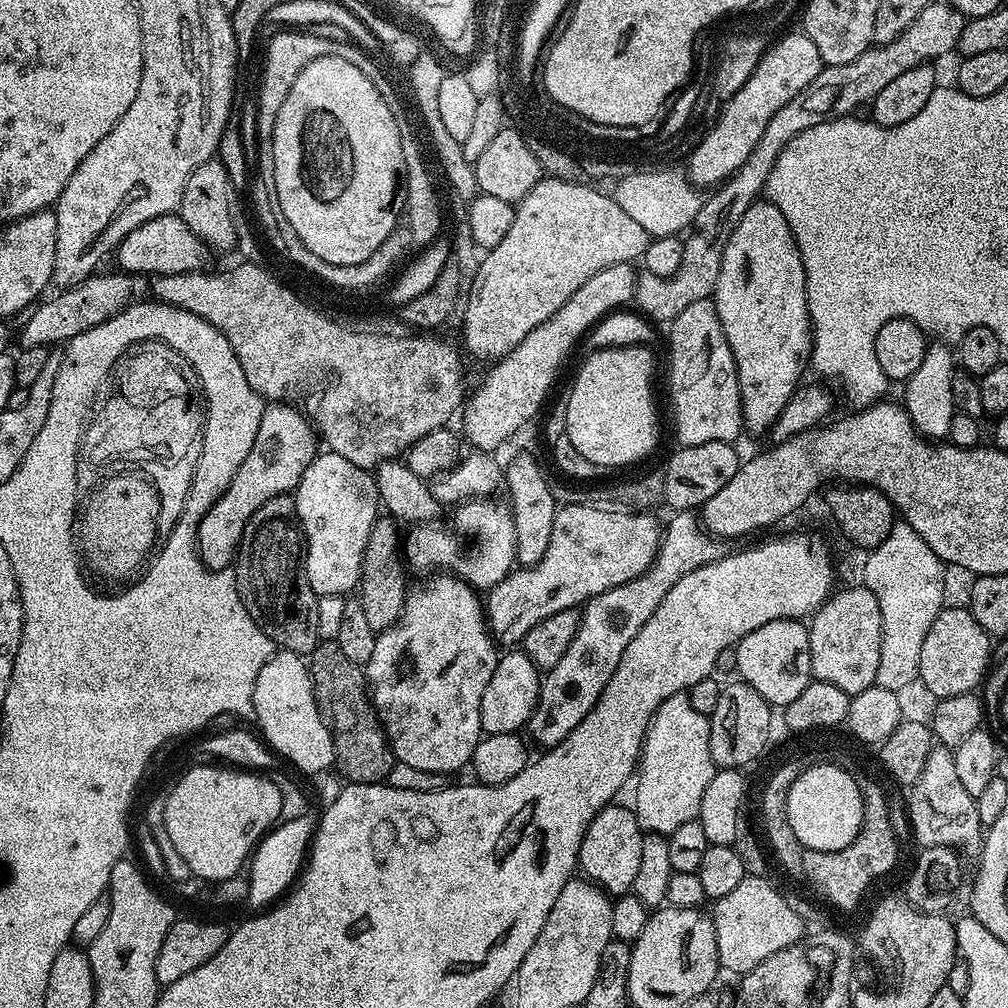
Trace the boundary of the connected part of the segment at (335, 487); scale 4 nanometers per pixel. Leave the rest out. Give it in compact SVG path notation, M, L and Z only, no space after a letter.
M327 450L321 451L306 466L306 474L302 474L300 485L294 490L296 502L296 518L304 529L306 551L304 569L310 586L316 591L317 597L338 595L343 597L360 582L360 567L364 561L366 542L370 538L370 530L376 525L378 513L381 511L380 495L376 492L376 477L369 469L354 466L342 454L334 454Z

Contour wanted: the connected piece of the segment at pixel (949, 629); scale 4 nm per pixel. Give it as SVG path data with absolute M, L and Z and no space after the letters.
M944 606L926 633L920 658L920 679L936 697L976 692L989 673L994 640L973 618L967 607Z

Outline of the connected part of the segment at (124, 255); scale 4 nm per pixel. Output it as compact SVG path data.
M169 214L150 218L150 222L142 222L116 247L114 260L119 267L129 274L139 274L149 278L165 276L166 274L182 274L183 272L199 272L207 269L210 249L179 214Z

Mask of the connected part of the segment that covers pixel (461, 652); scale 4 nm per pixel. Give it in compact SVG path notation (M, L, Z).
M436 574L433 580L420 584L416 589L409 591L404 598L404 609L399 620L379 633L374 642L374 654L370 654L366 665L366 683L370 693L376 716L384 726L384 734L388 737L388 745L392 747L392 755L399 763L406 766L414 766L414 770L426 770L437 774L449 774L459 768L467 769L472 763L472 755L482 738L480 731L480 711L482 710L482 694L486 694L486 682L490 682L490 674L494 674L494 666L498 659L498 648L493 642L492 634L488 631L486 608L478 597L477 589L471 584L465 584L463 580L451 574Z

